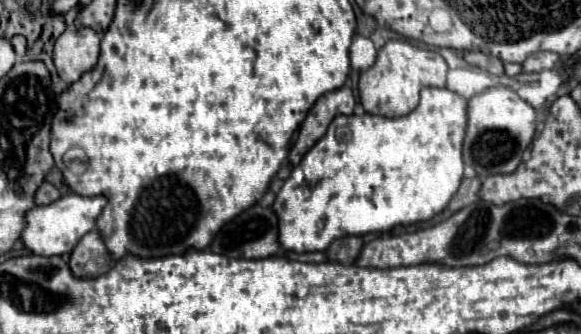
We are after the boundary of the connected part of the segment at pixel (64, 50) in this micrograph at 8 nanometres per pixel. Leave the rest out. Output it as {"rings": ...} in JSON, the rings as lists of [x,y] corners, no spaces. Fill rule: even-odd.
{"rings":[[[69,27],[55,41],[53,61],[57,73],[69,85],[79,81],[79,77],[91,71],[99,59],[101,39],[91,27]]]}

